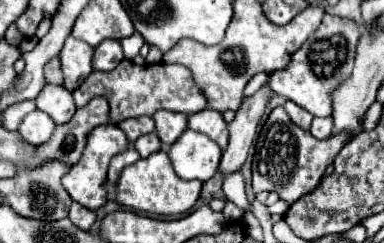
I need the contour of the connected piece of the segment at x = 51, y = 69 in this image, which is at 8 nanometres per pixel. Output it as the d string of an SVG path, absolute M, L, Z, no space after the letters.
M54 57L48 61L48 65L44 67L44 75L48 83L62 83L62 69L60 69L60 59Z

